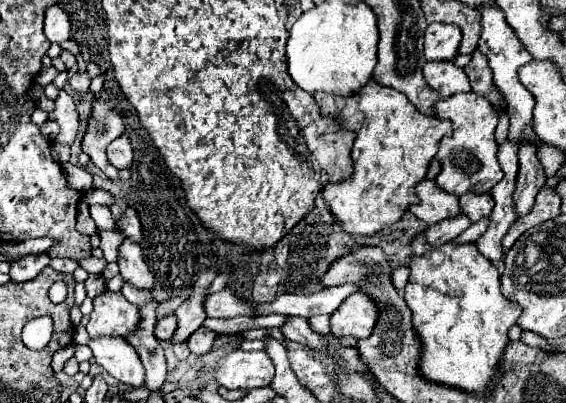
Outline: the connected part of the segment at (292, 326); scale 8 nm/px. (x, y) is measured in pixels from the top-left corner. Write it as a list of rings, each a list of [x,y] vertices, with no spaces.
[[[290,316],[288,322],[280,330],[292,342],[300,342],[312,350],[328,350],[328,342],[318,332],[312,332],[308,320],[304,320],[304,318]]]

